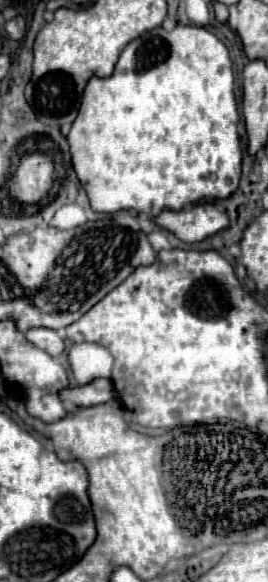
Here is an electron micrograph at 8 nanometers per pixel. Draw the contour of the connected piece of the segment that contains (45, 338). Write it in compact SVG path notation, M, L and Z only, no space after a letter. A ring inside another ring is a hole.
M33 328L33 330L27 330L25 332L25 338L29 342L33 342L35 346L47 350L49 354L61 354L65 350L63 338L55 330L49 330L49 328Z

